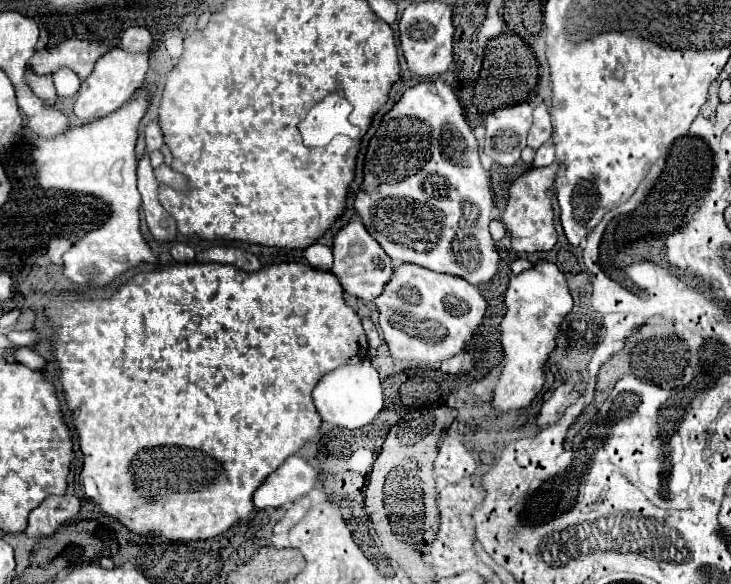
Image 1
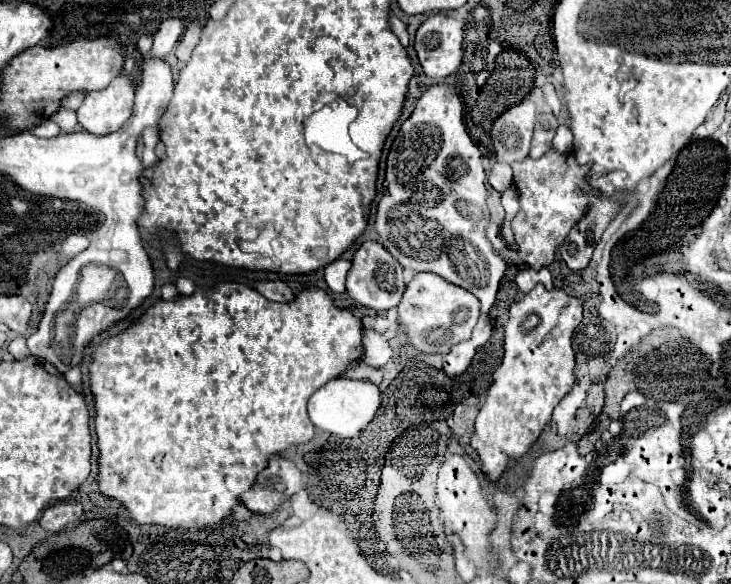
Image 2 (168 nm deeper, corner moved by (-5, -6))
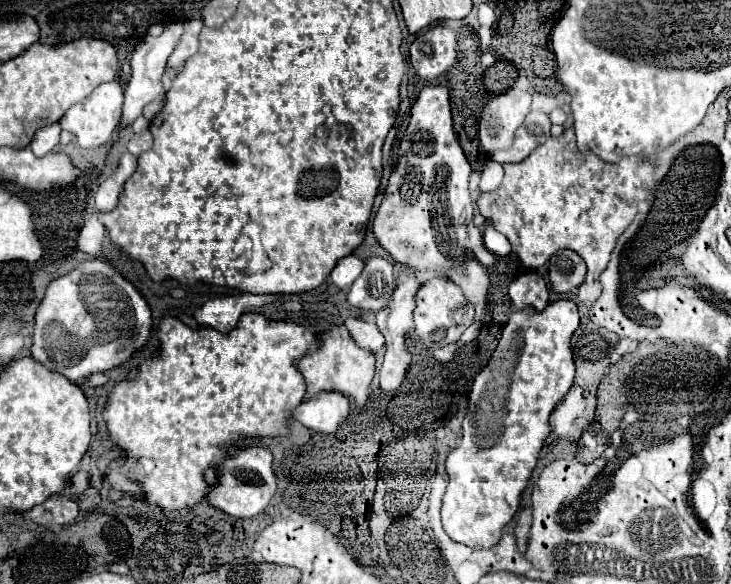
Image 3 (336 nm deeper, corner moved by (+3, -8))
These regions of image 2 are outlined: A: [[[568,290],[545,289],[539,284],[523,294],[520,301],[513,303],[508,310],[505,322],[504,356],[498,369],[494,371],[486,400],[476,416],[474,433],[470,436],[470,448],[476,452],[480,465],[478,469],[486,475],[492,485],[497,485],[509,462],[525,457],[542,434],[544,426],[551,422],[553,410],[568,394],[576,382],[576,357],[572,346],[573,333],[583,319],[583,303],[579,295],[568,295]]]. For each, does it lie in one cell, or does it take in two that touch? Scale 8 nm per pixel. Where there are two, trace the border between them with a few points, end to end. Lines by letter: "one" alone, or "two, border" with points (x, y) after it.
A: one

